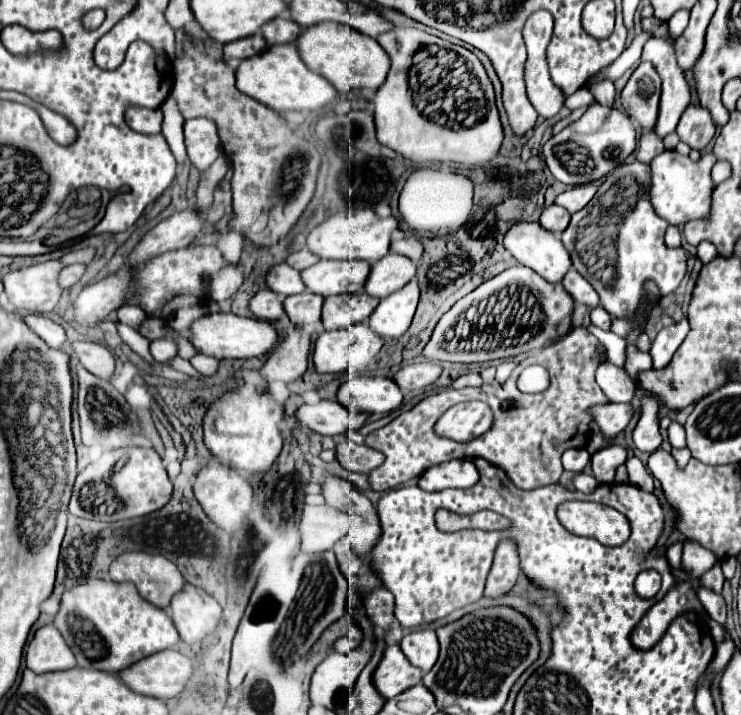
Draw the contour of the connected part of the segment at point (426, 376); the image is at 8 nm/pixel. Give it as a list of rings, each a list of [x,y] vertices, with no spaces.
[[[421,361],[421,363],[411,363],[401,367],[393,379],[397,381],[399,389],[407,389],[407,391],[417,391],[423,389],[431,383],[437,381],[437,377],[441,375],[441,367],[433,361]]]

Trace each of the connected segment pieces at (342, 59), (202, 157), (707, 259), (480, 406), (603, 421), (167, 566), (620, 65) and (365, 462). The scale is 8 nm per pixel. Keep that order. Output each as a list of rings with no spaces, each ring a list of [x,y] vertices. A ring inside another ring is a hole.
[[[327,21],[311,25],[297,37],[297,49],[305,65],[321,77],[327,77],[327,81],[331,81],[339,93],[349,93],[359,87],[369,87],[375,91],[379,85],[383,85],[389,73],[389,57],[383,47],[373,37],[357,33],[349,25]]]
[[[185,123],[185,145],[189,161],[205,171],[221,153],[215,123]]]
[[[701,241],[701,243],[697,245],[697,257],[701,259],[703,265],[711,263],[711,261],[717,257],[717,253],[715,253],[715,245],[713,245],[711,241]]]
[[[467,401],[453,405],[435,425],[439,435],[451,437],[459,443],[469,443],[489,431],[493,425],[493,411],[481,401]]]
[[[609,403],[609,405],[593,407],[591,413],[593,413],[600,431],[605,433],[605,437],[615,437],[631,421],[633,407],[631,407],[631,403]]]
[[[131,551],[131,553],[119,555],[119,557],[111,563],[109,575],[111,575],[111,579],[117,581],[117,583],[123,583],[123,581],[133,583],[143,599],[147,599],[149,603],[153,603],[153,605],[157,605],[157,607],[161,607],[161,609],[169,607],[171,597],[185,585],[185,579],[183,579],[183,575],[177,571],[177,565],[175,565],[175,563],[167,561],[167,559],[161,557],[161,555],[151,555],[151,553],[143,553],[143,551]]]
[[[643,31],[639,37],[635,37],[633,39],[633,43],[623,51],[623,55],[611,65],[611,67],[607,67],[607,69],[603,69],[603,73],[597,73],[595,77],[611,77],[613,81],[615,79],[619,79],[631,65],[635,65],[637,61],[639,61],[639,57],[641,57],[641,49],[643,49],[643,45],[645,45],[645,41],[649,41],[653,35],[651,33],[647,33],[647,31]]]
[[[341,441],[335,451],[337,451],[337,461],[347,471],[355,473],[369,473],[383,461],[383,455],[379,451],[369,449],[367,445],[357,445],[353,441]]]

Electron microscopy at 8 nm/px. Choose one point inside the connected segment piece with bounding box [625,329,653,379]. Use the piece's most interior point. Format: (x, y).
(637, 361)

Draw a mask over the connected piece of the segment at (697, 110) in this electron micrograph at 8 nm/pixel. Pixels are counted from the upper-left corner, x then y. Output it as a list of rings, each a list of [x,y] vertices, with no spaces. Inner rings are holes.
[[[689,105],[677,125],[677,135],[691,149],[703,151],[715,137],[715,123],[711,119],[711,113],[701,105]]]

